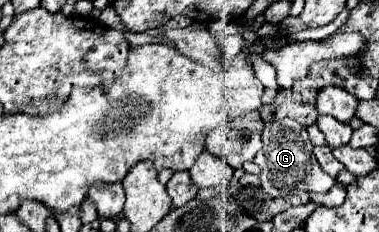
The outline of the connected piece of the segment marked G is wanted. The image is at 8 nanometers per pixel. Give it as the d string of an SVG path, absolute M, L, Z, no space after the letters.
M290 118L266 122L262 130L262 150L254 158L254 162L262 168L260 180L264 192L272 198L284 198L298 192L328 192L336 180L318 166L312 148L314 146L310 144L306 128L298 126L298 122Z

